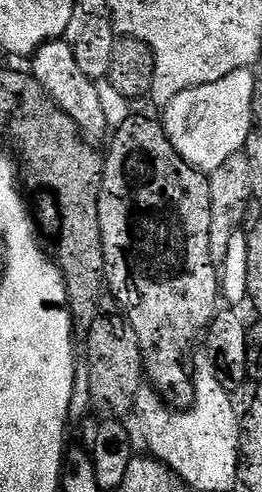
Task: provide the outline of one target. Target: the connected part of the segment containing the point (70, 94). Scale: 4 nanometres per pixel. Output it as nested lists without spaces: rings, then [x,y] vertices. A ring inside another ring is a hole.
[[[66,39],[51,40],[47,44],[42,44],[35,53],[30,57],[29,71],[31,75],[45,86],[45,94],[77,122],[80,133],[88,138],[96,138],[103,131],[108,131],[109,125],[105,118],[105,110],[101,107],[101,98],[97,95],[97,83],[92,77],[77,66],[77,58],[73,58],[73,50],[67,45]]]

